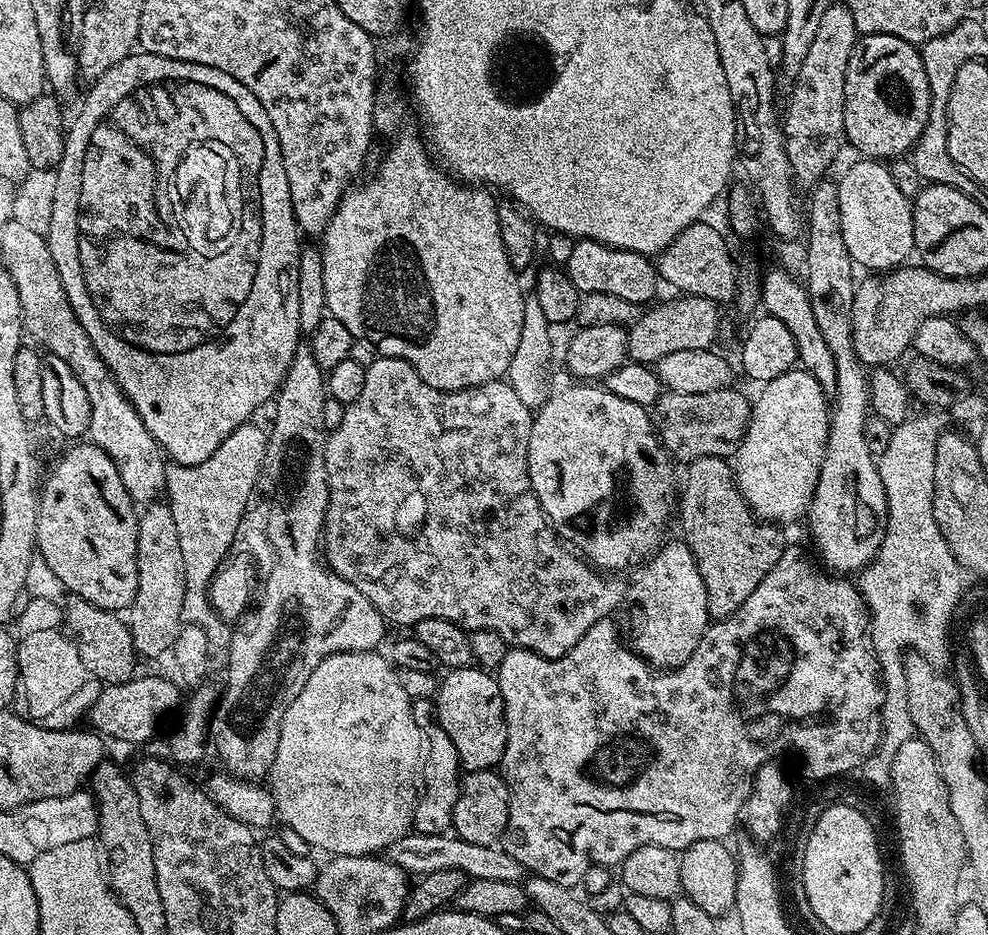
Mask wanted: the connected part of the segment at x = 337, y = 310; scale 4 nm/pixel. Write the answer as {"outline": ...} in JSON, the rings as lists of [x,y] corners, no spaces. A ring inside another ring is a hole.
{"outline":[[[416,136],[398,137],[392,149],[385,154],[380,169],[365,184],[357,183],[349,187],[340,199],[340,205],[334,210],[334,218],[330,218],[328,229],[322,237],[322,282],[326,282],[326,312],[329,317],[346,326],[353,340],[370,342],[379,355],[408,361],[422,382],[443,392],[457,392],[501,379],[507,373],[510,358],[514,358],[514,350],[518,350],[518,338],[522,334],[526,292],[520,289],[517,268],[510,266],[510,258],[506,258],[506,246],[502,242],[502,230],[498,222],[497,197],[492,197],[495,195],[483,187],[469,186],[453,178],[437,163],[425,141],[421,140]]]}

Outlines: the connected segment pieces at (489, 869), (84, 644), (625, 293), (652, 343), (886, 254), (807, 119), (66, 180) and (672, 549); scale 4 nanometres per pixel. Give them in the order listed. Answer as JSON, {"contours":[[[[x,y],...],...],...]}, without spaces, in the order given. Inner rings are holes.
{"contours":[[[[409,832],[386,848],[384,856],[392,864],[412,876],[421,876],[433,873],[434,870],[446,869],[462,870],[465,877],[473,880],[488,879],[523,883],[528,876],[528,871],[522,866],[522,862],[511,858],[503,847],[489,844],[486,846],[475,845],[454,834],[422,835],[417,832]]],[[[79,598],[69,601],[68,605],[63,605],[62,620],[76,641],[78,654],[86,665],[86,670],[90,670],[90,674],[94,674],[104,684],[125,684],[133,679],[137,671],[135,668],[138,653],[129,625],[123,619],[120,621],[121,617],[117,613],[108,612],[105,608],[99,608]]],[[[583,238],[576,240],[570,262],[566,265],[566,273],[570,282],[582,294],[585,292],[614,294],[617,298],[626,298],[626,302],[634,302],[641,306],[647,305],[653,299],[651,296],[655,294],[656,284],[658,285],[656,265],[649,257]]],[[[680,294],[675,298],[677,300],[668,300],[665,304],[653,303],[647,310],[641,311],[640,317],[630,325],[628,328],[629,361],[655,366],[662,358],[666,358],[666,354],[674,354],[674,350],[702,352],[715,345],[712,343],[720,332],[721,312],[717,304],[697,296]]],[[[871,158],[857,159],[857,164],[852,164],[844,172],[844,177],[836,184],[838,207],[841,215],[842,239],[846,250],[852,259],[853,265],[868,270],[891,270],[899,268],[905,263],[908,255],[913,255],[916,243],[914,242],[914,222],[912,221],[912,205],[909,197],[894,186],[891,171],[881,161]]],[[[842,2],[829,3],[818,34],[802,70],[794,77],[796,84],[788,96],[788,109],[782,112],[784,145],[788,155],[788,166],[797,185],[813,186],[819,184],[829,174],[828,167],[836,160],[840,147],[845,147],[844,138],[844,95],[846,94],[846,62],[854,50],[858,33],[850,10]]],[[[140,50],[126,57],[122,62],[118,62],[110,70],[106,70],[106,74],[99,76],[89,88],[92,89],[89,90],[88,97],[85,98],[84,105],[81,106],[80,113],[76,116],[76,121],[70,124],[67,129],[64,137],[64,153],[61,156],[58,167],[55,169],[57,186],[55,187],[53,213],[50,214],[49,228],[46,233],[47,242],[50,252],[53,254],[54,265],[58,268],[62,286],[65,287],[66,298],[69,299],[70,306],[73,308],[78,322],[82,324],[82,329],[86,330],[90,342],[93,343],[94,350],[97,351],[102,358],[102,362],[112,372],[118,386],[124,391],[126,398],[134,406],[134,410],[138,410],[146,430],[150,430],[150,434],[158,442],[160,451],[164,453],[171,463],[194,466],[198,462],[206,462],[206,458],[210,458],[210,454],[214,454],[214,450],[218,450],[218,446],[222,446],[222,442],[229,434],[234,430],[238,430],[238,426],[249,423],[255,417],[252,415],[267,400],[269,403],[275,397],[280,390],[280,384],[283,382],[289,366],[292,365],[294,350],[302,342],[302,333],[298,322],[298,262],[300,261],[300,250],[302,247],[302,233],[297,228],[296,216],[292,213],[290,186],[286,178],[282,150],[278,146],[278,134],[274,134],[274,126],[270,122],[270,118],[266,118],[266,110],[262,110],[262,102],[258,102],[258,98],[254,98],[254,94],[250,90],[246,90],[246,86],[242,86],[242,82],[238,82],[234,78],[230,78],[230,74],[210,66],[171,60],[165,56],[155,56]]],[[[669,539],[656,553],[653,553],[647,563],[635,573],[637,574],[636,581],[627,585],[626,607],[623,609],[625,612],[622,628],[626,633],[628,647],[657,670],[682,666],[682,662],[686,662],[690,654],[698,650],[698,642],[702,642],[702,634],[710,623],[706,602],[706,582],[702,582],[698,562],[690,546],[685,544],[683,539],[671,540]]]]}

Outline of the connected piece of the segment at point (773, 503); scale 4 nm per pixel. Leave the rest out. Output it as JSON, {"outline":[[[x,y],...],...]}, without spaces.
{"outline":[[[793,366],[789,372],[783,372],[778,378],[774,378],[768,384],[763,385],[759,389],[760,393],[754,396],[752,403],[752,412],[749,415],[748,428],[737,445],[734,453],[734,475],[736,477],[736,485],[742,494],[742,498],[748,505],[752,507],[752,512],[761,520],[767,520],[777,526],[785,526],[784,524],[792,524],[795,520],[803,521],[808,515],[808,507],[812,505],[814,498],[814,490],[818,486],[818,474],[822,470],[822,458],[826,454],[826,446],[828,445],[828,426],[830,423],[830,396],[824,392],[822,386],[818,384],[816,378],[810,373],[803,370],[800,366]]]}

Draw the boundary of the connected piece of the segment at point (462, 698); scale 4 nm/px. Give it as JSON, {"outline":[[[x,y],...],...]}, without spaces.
{"outline":[[[479,666],[453,668],[443,673],[434,697],[434,716],[450,734],[458,763],[465,773],[487,772],[499,765],[506,750],[508,727],[504,721],[504,699],[495,675]]]}

